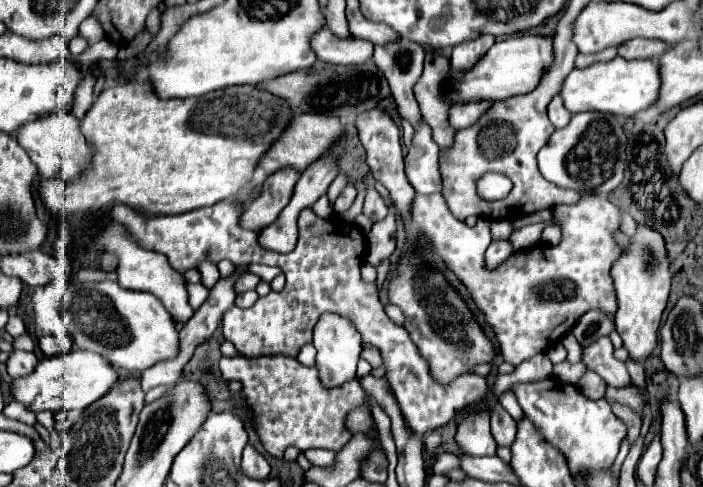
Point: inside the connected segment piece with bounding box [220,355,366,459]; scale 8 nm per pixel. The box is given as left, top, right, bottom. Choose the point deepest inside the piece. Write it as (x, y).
(288, 406)

